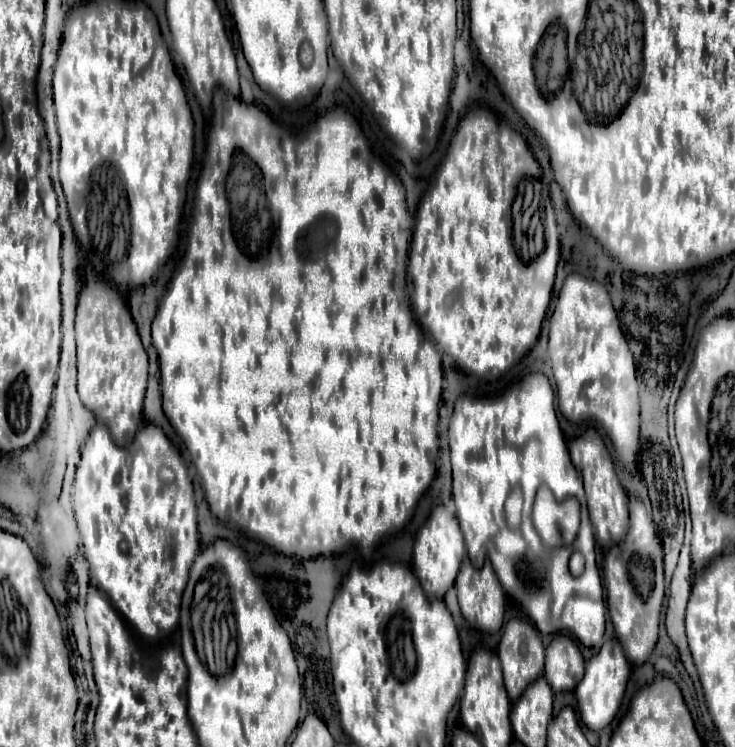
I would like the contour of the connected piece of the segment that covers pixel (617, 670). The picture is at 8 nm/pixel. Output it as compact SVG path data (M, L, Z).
M616 639L604 643L602 649L586 661L584 677L576 687L576 699L578 699L580 719L590 729L602 731L614 719L614 715L616 715L616 711L618 711L618 707L622 703L622 697L624 697L628 675L630 675L630 661L626 659L624 649Z

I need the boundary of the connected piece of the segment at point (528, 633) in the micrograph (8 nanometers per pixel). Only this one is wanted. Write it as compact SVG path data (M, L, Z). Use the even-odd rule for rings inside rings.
M512 617L502 633L502 639L498 643L498 657L504 669L504 685L512 701L516 701L524 687L532 683L536 677L542 675L544 671L544 645L540 639L540 633L534 629L530 621L524 621L522 617Z

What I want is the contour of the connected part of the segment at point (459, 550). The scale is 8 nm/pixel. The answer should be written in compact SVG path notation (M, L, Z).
M436 505L428 521L422 525L420 533L416 533L416 539L414 539L412 567L426 595L436 595L438 599L444 597L444 593L448 591L448 587L452 587L458 575L460 561L464 559L464 555L466 555L466 547L464 547L464 537L460 535L460 525L456 515L452 515L444 505Z

